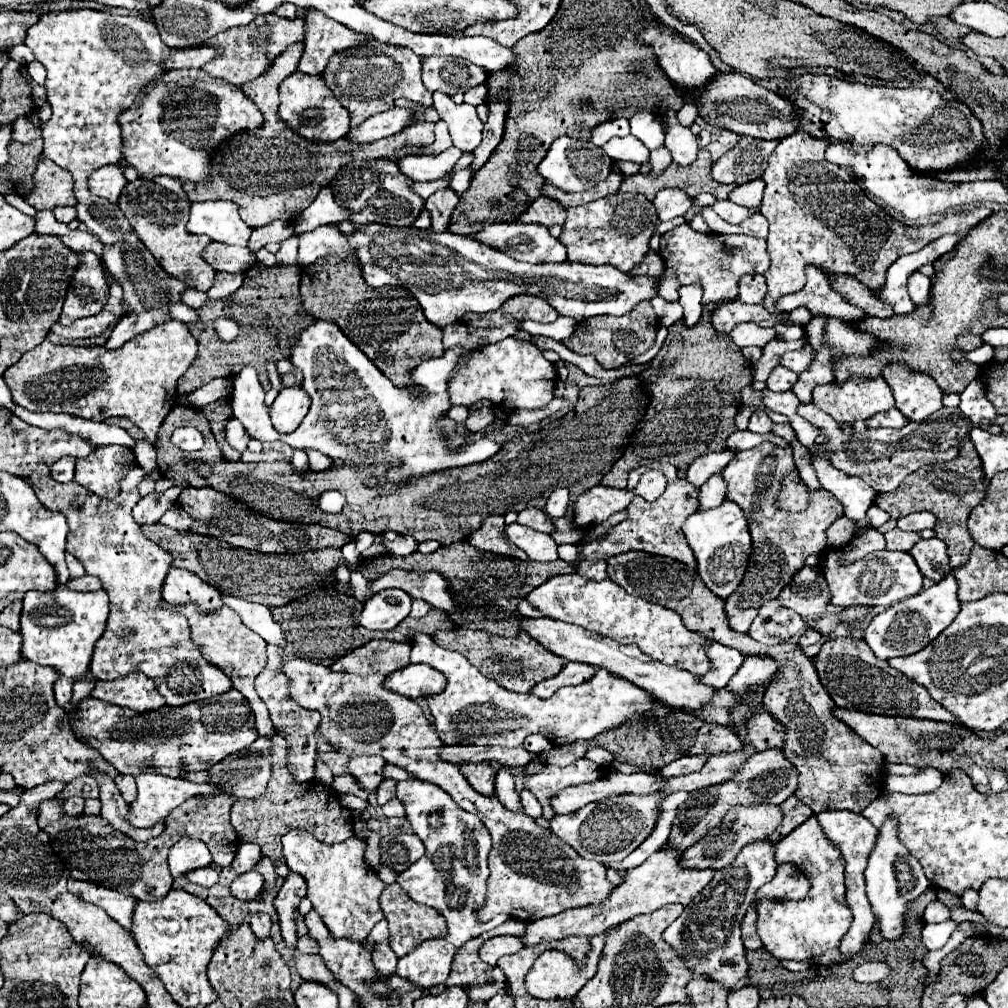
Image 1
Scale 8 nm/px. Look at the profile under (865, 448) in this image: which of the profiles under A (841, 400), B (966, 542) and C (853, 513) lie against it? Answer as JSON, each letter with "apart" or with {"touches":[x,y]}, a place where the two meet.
{"A":{"touches":[825,412]},"B":{"touches":[923,466]},"C":{"touches":[846,473]}}

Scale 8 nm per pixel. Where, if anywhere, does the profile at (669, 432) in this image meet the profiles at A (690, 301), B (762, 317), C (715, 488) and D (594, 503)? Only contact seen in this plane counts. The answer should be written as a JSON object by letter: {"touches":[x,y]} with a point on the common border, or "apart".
{"A":{"touches":[696,323]},"B":{"touches":[712,323]},"C":"apart","D":{"touches":[612,486]}}

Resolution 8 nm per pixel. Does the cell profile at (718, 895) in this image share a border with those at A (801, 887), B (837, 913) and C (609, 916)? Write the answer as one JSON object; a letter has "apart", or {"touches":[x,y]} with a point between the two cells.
{"A":{"touches":[766,883]},"B":{"touches":[774,855]},"C":{"touches":[701,889]}}

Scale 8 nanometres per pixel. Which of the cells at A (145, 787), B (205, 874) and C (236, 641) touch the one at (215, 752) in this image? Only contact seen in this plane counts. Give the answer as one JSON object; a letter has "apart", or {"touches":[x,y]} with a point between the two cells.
{"A":{"touches":[158,774]},"B":"apart","C":{"touches":[254,716]}}

